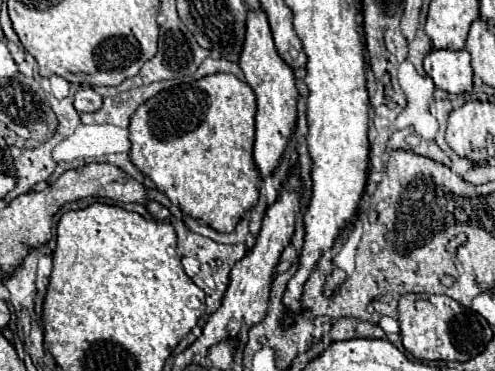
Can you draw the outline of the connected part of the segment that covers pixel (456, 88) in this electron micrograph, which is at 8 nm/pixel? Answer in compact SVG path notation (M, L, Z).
M432 49L424 59L424 71L436 87L448 93L466 93L472 89L470 53L466 49Z

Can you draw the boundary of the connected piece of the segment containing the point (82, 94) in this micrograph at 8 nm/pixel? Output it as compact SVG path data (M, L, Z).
M88 85L80 87L74 95L74 107L78 113L92 113L102 107L102 97Z

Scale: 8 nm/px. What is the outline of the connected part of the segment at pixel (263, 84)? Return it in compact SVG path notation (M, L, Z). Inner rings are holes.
M250 9L246 15L246 35L244 35L244 45L242 45L238 65L242 67L242 71L246 75L246 83L256 93L258 111L256 111L256 141L254 141L256 153L254 153L254 161L256 161L260 175L266 177L278 165L280 155L292 137L292 129L296 125L298 91L294 85L292 67L284 63L284 59L278 55L278 51L274 47L272 33L268 27L268 19L266 19L266 13L262 9Z

